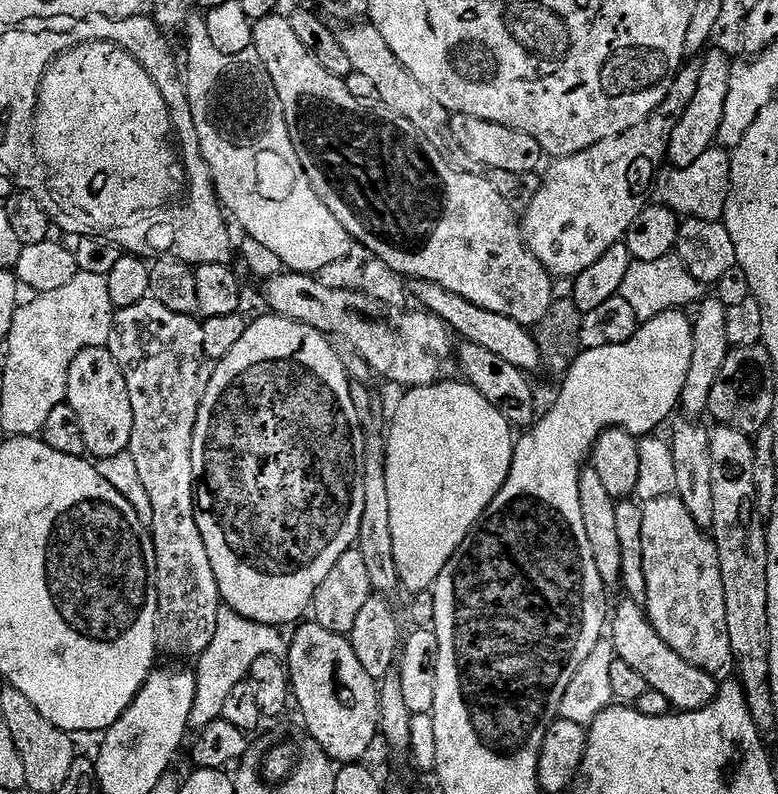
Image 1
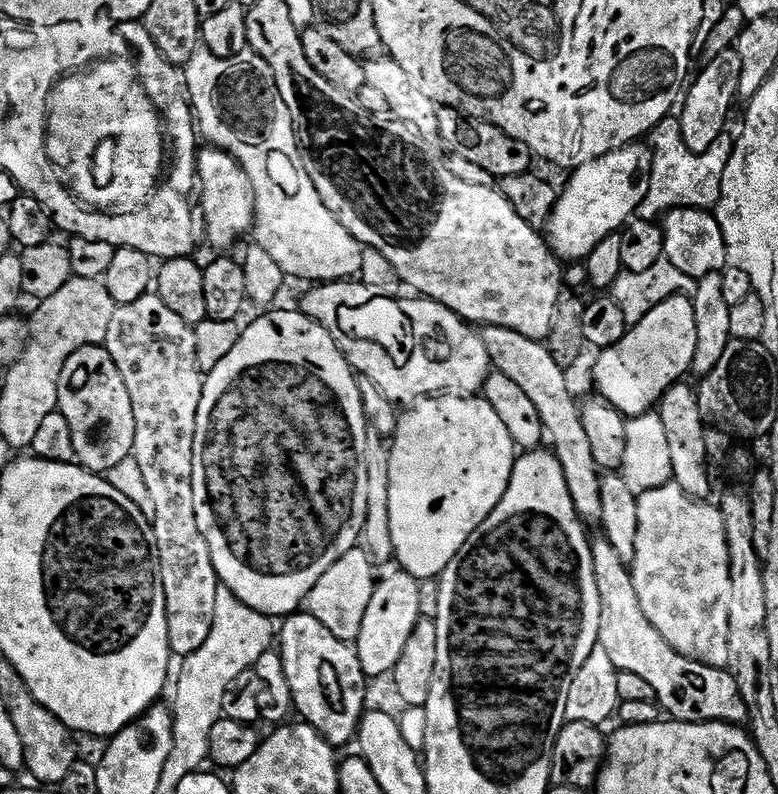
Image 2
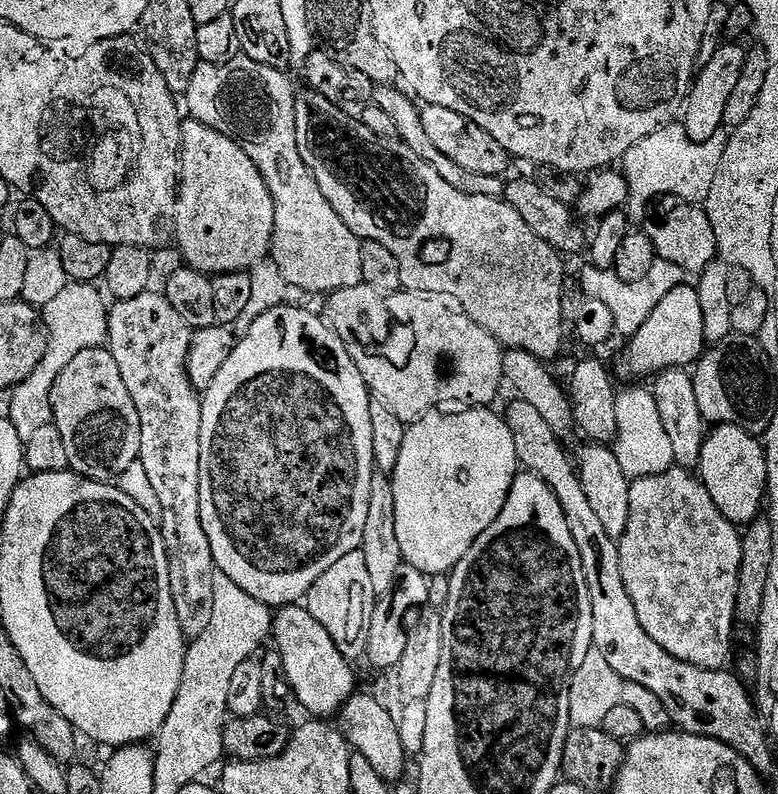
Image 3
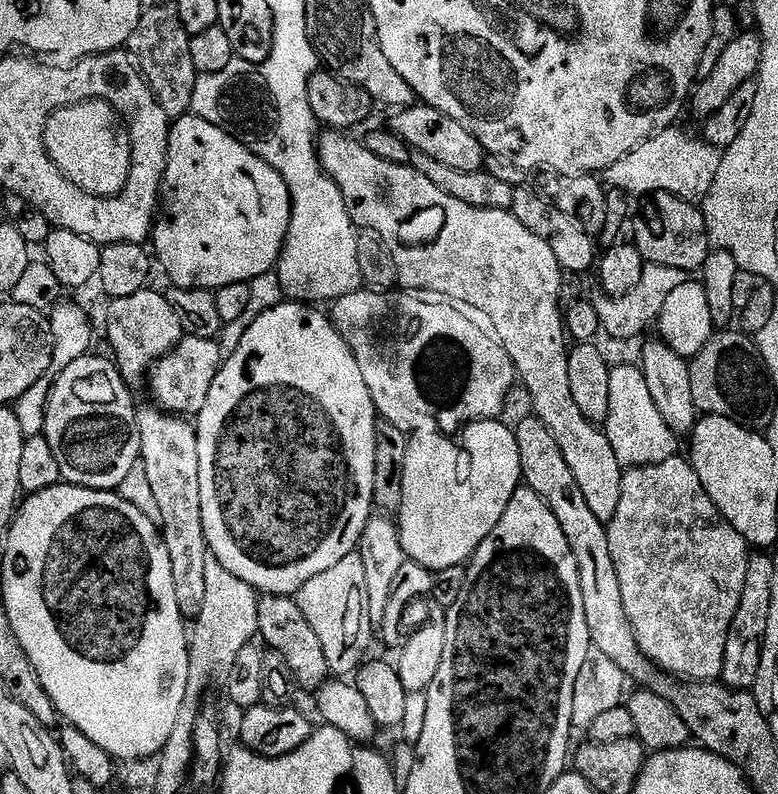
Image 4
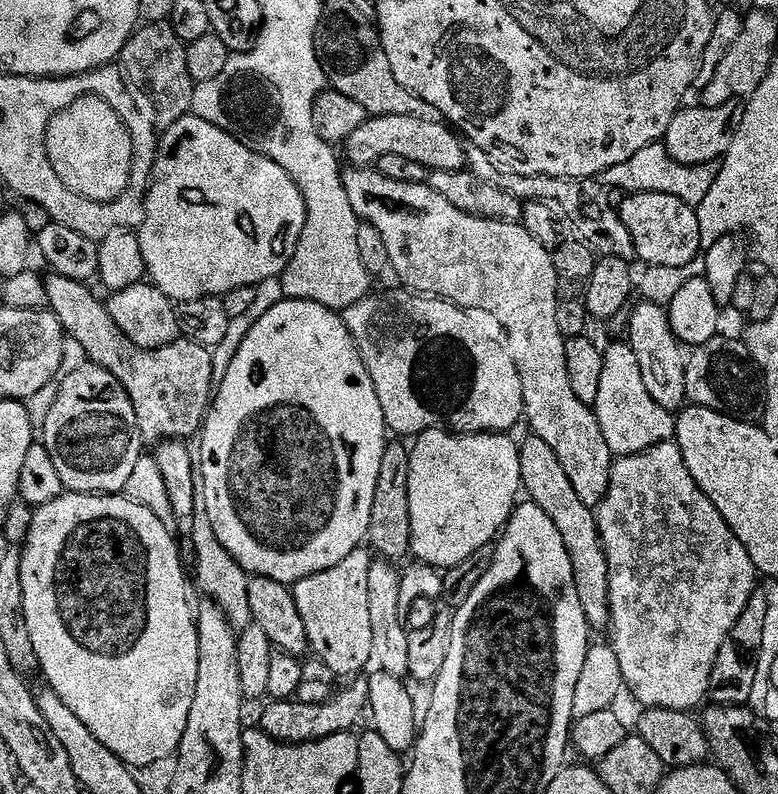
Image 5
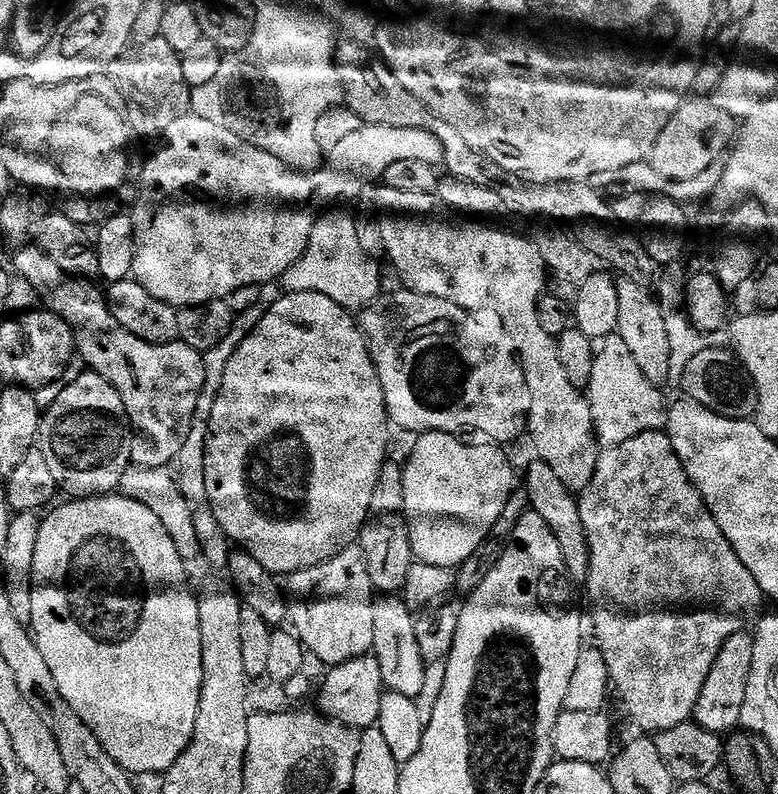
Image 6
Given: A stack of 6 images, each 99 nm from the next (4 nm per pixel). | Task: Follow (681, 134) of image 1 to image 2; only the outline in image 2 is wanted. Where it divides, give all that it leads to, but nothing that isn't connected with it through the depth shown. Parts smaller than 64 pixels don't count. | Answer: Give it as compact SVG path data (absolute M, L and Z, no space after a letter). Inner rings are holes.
M735 47L722 50L722 54L718 54L718 58L707 61L703 66L705 68L697 74L696 81L694 81L695 76L691 81L690 87L683 97L682 107L678 112L678 119L682 126L682 138L686 142L686 146L690 146L692 152L705 152L706 150L710 150L710 146L714 146L714 142L718 142L718 138L725 135L727 128L724 127L728 124L728 115L732 112L732 103L737 103L738 82L742 78L742 58L738 58Z

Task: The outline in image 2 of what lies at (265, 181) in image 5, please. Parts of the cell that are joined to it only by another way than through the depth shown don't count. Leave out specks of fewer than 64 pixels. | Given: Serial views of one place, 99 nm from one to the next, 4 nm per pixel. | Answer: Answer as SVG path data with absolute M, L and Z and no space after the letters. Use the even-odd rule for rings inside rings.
M211 146L205 147L196 157L196 175L198 177L198 204L204 207L204 220L202 216L202 232L208 235L208 240L220 250L228 250L239 236L244 236L253 231L256 222L256 199L250 178L242 170L242 166L228 152Z

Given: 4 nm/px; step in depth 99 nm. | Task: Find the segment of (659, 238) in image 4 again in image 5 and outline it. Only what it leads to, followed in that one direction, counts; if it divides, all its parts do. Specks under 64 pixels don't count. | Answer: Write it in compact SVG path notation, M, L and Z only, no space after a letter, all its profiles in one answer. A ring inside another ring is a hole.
M634 192L619 201L618 211L630 238L636 247L637 257L654 267L686 266L701 255L702 241L696 209L670 194Z

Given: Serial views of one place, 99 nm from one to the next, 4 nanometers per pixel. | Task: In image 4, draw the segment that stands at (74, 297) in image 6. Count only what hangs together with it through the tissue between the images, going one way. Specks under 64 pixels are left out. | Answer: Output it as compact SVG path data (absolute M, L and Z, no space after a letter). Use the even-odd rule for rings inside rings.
M185 335L178 342L174 351L168 352L154 365L150 373L150 388L157 405L164 411L185 418L200 415L202 406L206 406L206 398L210 398L210 386L214 386L214 378L220 373L222 357L220 346L216 340Z

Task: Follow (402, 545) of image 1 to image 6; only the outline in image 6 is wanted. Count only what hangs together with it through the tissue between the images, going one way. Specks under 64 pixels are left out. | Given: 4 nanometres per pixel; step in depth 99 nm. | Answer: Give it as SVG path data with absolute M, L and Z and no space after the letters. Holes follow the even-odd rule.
M426 432L412 448L404 470L404 515L410 530L412 555L421 564L457 569L492 533L506 502L512 496L512 464L503 447L491 442L463 444L451 432Z

